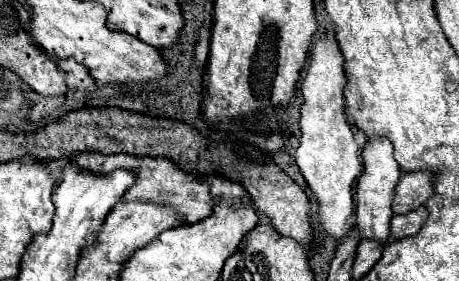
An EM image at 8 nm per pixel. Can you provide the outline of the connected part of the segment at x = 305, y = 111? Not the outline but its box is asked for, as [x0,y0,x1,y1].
[295,33,361,241]

